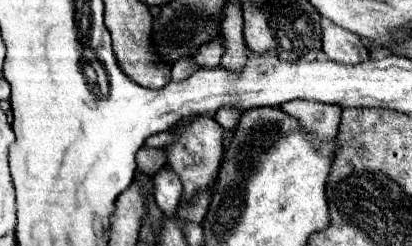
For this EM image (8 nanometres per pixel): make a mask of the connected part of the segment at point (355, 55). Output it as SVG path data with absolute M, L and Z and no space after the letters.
M323 20L323 52L329 60L357 64L369 60L365 42L351 30L345 30L329 20Z

